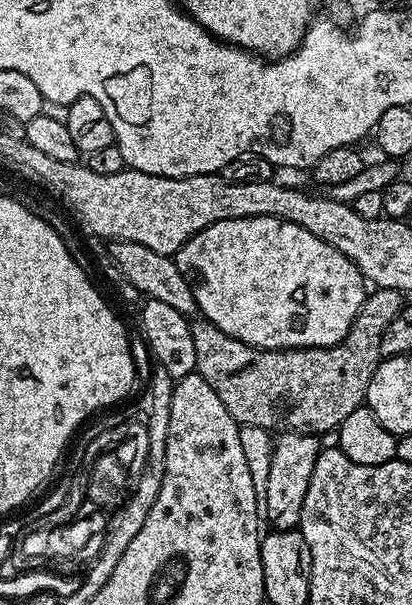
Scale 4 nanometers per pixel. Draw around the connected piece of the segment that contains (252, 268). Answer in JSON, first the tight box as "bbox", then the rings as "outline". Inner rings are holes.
{"bbox":[173,217,368,349],"outline":[[[279,217],[212,223],[173,256],[194,289],[197,312],[232,339],[257,349],[329,349],[341,345],[368,296],[362,272],[336,247]]]}

